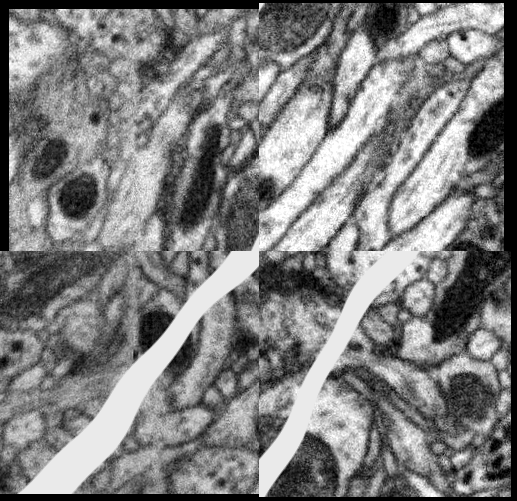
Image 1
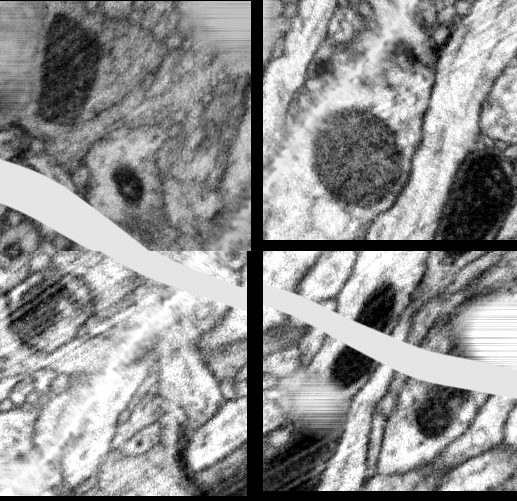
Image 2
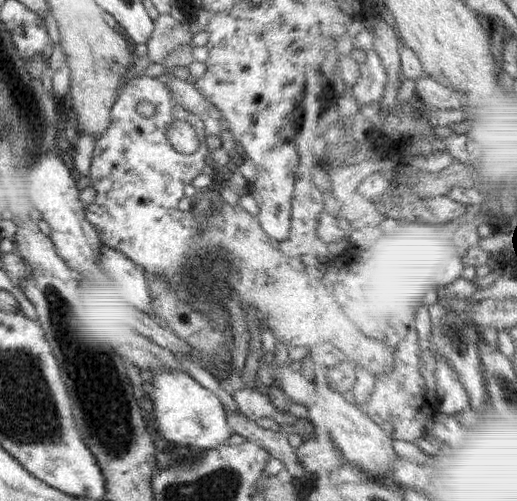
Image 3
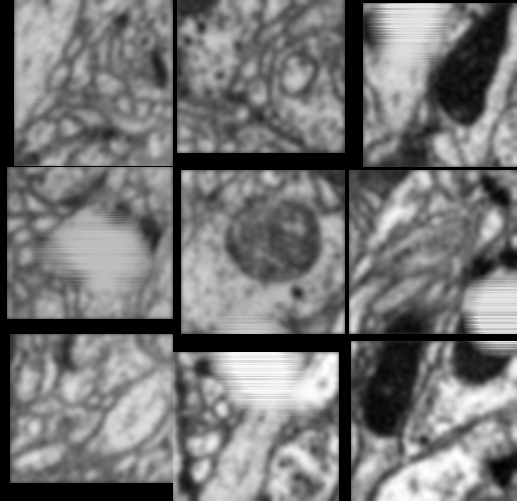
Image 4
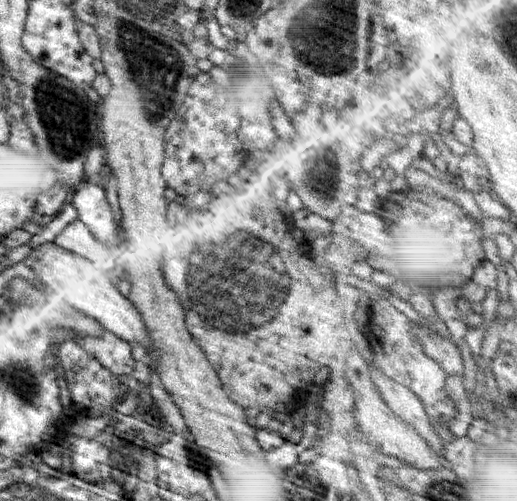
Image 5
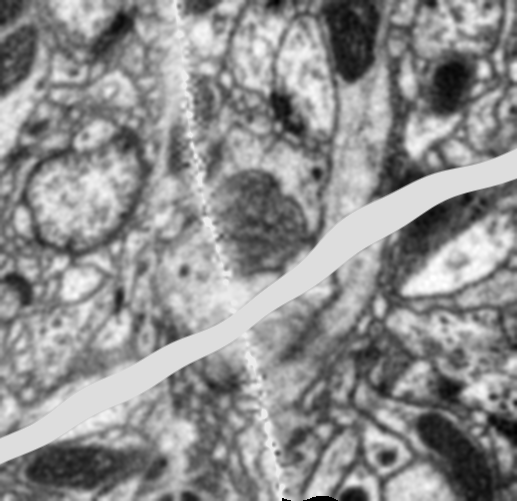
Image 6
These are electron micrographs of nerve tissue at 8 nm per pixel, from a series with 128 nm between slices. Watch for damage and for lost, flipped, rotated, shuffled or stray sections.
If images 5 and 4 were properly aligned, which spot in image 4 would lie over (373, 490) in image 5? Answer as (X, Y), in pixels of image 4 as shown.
(146, 426)

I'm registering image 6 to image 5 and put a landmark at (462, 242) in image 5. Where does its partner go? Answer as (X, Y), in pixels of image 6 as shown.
(39, 198)

